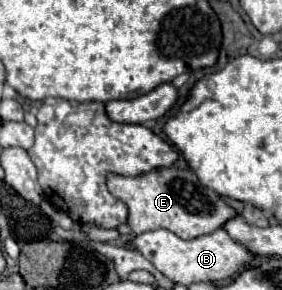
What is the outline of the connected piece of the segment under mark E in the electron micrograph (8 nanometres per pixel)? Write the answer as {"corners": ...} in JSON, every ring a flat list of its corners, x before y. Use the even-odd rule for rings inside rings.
{"corners":[[182,166,160,168,134,178,108,174,108,188,128,206,128,224,134,234,166,228,178,238,192,240,204,234,212,234,218,228,224,228,224,224,232,220,232,216,238,216,238,212,222,196,218,196,210,188,204,188,204,184,200,184,198,176,192,170]]}

